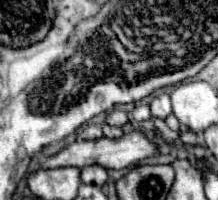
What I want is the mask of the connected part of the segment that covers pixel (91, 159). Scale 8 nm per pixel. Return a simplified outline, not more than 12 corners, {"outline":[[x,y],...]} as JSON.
{"outline":[[142,131],[74,141],[44,167],[124,169],[160,153]]}

